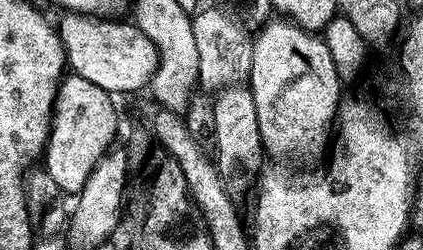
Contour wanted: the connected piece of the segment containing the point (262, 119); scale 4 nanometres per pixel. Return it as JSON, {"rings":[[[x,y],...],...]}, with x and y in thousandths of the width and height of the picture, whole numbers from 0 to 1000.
{"rings":[[[641,80],[617,108],[596,152],[596,272],[586,340],[596,400],[605,416],[605,496],[615,512],[615,560],[631,620],[650,616],[650,636],[714,632],[749,600],[773,596],[771,532],[783,532],[792,500],[804,404],[811,396],[809,332],[787,252],[775,176],[749,132],[709,112],[683,80]]]}

